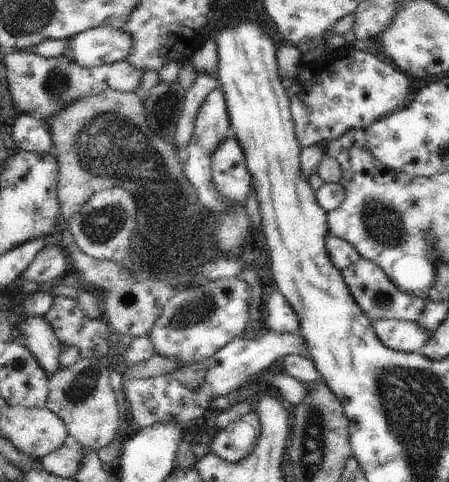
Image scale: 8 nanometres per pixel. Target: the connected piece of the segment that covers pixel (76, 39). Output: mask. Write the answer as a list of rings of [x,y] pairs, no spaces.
[[[108,26],[90,28],[69,39],[64,55],[74,64],[89,68],[126,59],[133,37]]]

